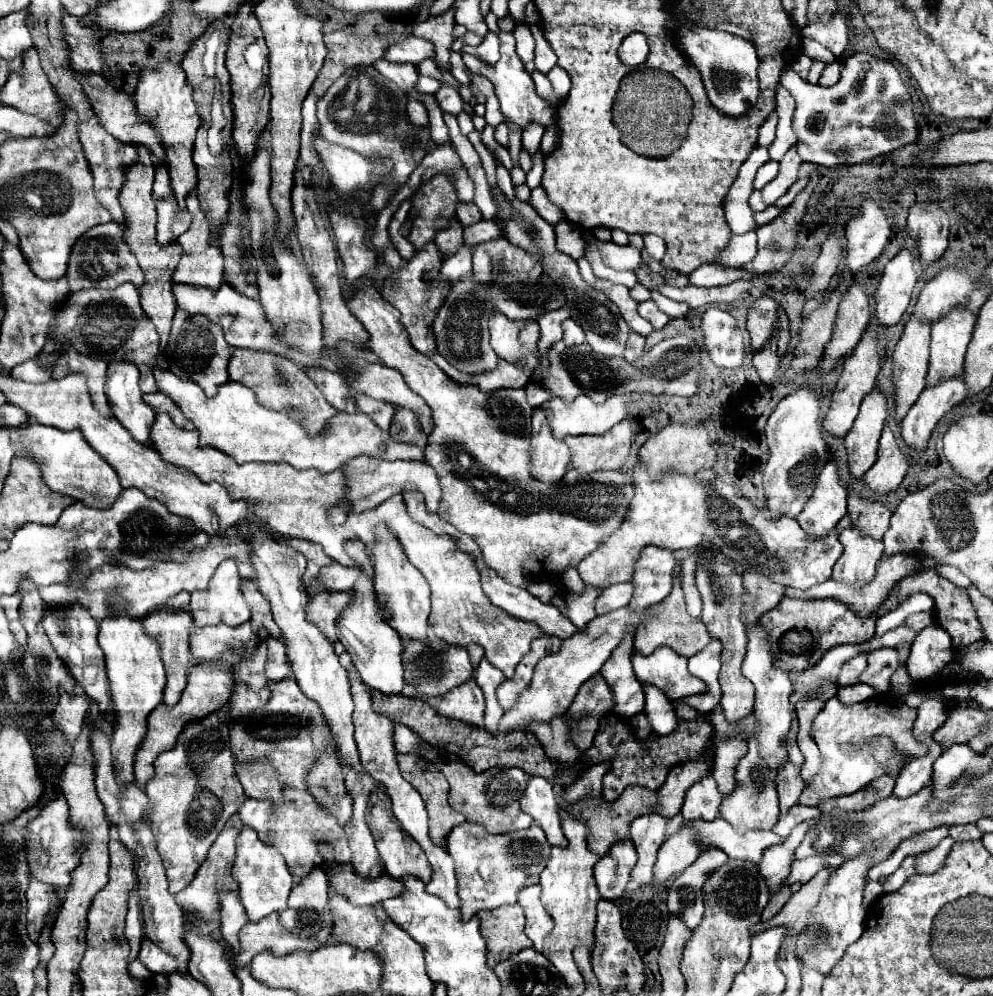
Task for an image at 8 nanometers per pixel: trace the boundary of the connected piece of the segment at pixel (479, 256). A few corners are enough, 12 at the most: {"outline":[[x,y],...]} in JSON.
{"outline":[[482,245],[472,250],[474,280],[491,285],[493,266]]}

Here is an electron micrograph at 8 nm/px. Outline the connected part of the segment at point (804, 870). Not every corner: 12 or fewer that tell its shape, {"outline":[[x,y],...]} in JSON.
{"outline":[[796,859],[784,885],[808,883],[822,869],[836,869],[838,859]]}

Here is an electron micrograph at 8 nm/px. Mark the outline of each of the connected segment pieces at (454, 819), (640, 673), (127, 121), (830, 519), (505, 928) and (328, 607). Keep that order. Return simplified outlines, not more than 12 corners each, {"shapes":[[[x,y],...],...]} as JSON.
{"shapes":[[[398,755],[402,777],[428,811],[432,843],[466,821],[448,805],[448,781],[422,757]],[[666,645],[650,655],[632,651],[640,683],[668,699],[706,691],[688,659]],[[84,77],[100,125],[130,145],[160,147],[152,125],[138,121],[130,95],[104,77]],[[836,461],[820,471],[796,517],[812,539],[826,537],[846,515]],[[524,909],[480,911],[488,965],[532,947]],[[322,591],[310,597],[306,619],[328,637],[338,655],[336,621],[348,597]]]}

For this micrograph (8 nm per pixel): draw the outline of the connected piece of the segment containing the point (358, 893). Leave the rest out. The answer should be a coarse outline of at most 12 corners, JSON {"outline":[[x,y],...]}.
{"outline":[[348,865],[330,871],[338,895],[374,905],[398,895],[400,879],[360,881]]}

